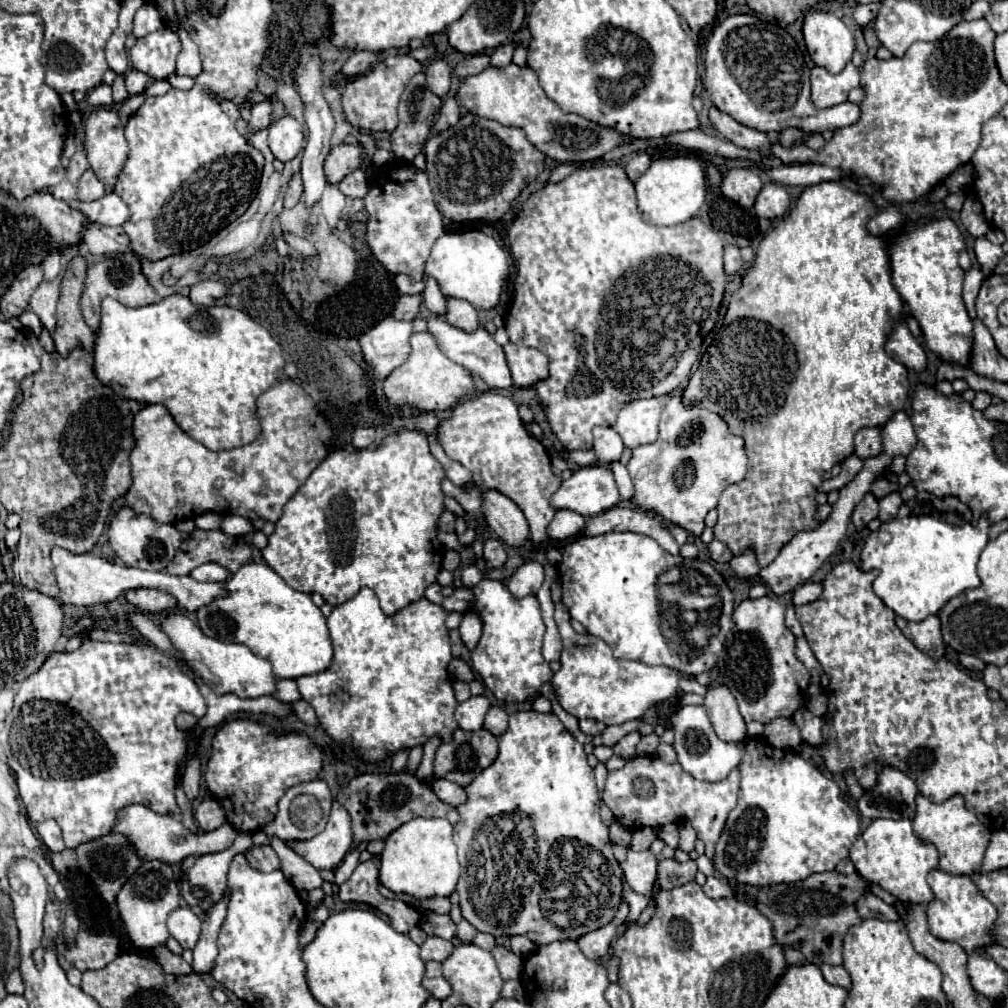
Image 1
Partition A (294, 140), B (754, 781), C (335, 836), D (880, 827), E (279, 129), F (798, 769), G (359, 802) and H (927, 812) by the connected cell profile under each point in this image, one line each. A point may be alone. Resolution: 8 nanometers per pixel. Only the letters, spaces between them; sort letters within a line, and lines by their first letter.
A E
B F
C
D
G
H

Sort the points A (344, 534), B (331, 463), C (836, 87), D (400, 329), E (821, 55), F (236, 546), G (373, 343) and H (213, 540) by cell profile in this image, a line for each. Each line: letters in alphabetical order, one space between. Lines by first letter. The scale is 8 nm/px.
A B
C
D G
E
F H

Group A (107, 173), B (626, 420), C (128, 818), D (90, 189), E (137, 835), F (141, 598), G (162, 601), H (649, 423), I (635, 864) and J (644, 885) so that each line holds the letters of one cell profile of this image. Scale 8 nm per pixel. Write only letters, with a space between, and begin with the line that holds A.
A
B H
C E
D
F G
I J

